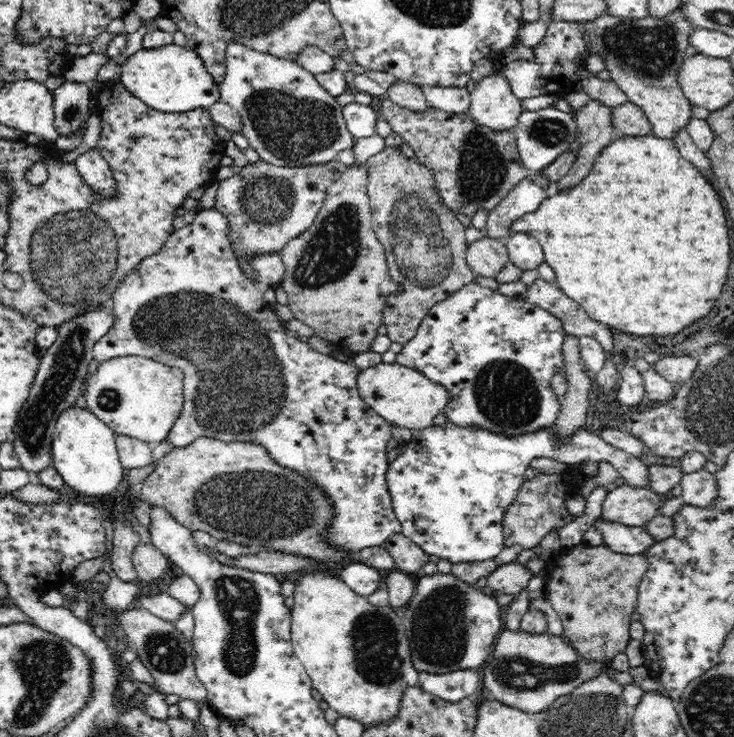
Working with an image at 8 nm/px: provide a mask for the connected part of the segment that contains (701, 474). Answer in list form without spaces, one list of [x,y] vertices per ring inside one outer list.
[[[705,469],[690,474],[683,473],[679,484],[682,486],[681,498],[684,500],[684,504],[708,507],[718,496],[716,476]]]

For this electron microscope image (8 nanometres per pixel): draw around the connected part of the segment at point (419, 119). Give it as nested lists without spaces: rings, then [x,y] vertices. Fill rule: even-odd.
[[[390,99],[382,102],[384,120],[390,124],[392,131],[398,133],[415,152],[415,158],[427,165],[435,172],[436,191],[440,198],[453,211],[472,217],[478,210],[492,210],[521,180],[531,172],[523,165],[519,158],[517,141],[511,131],[488,131],[473,122],[468,112],[464,114],[450,114],[436,108],[428,107],[424,112],[416,112],[401,107]]]

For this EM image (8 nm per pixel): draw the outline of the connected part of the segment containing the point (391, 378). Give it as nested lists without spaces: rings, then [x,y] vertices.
[[[380,363],[360,370],[357,379],[360,398],[377,414],[393,426],[420,431],[432,425],[432,420],[441,413],[448,402],[444,387],[428,380],[421,372],[400,364]]]

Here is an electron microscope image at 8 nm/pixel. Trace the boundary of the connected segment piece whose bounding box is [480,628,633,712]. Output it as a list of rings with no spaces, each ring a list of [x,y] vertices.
[[[507,628],[497,634],[495,645],[485,663],[480,668],[482,692],[502,704],[520,708],[524,712],[542,712],[559,696],[571,693],[589,678],[600,672],[615,676],[620,685],[630,684],[633,678],[630,673],[614,670],[610,662],[597,663],[586,660],[562,637],[548,632],[533,635],[522,630],[512,631]]]

